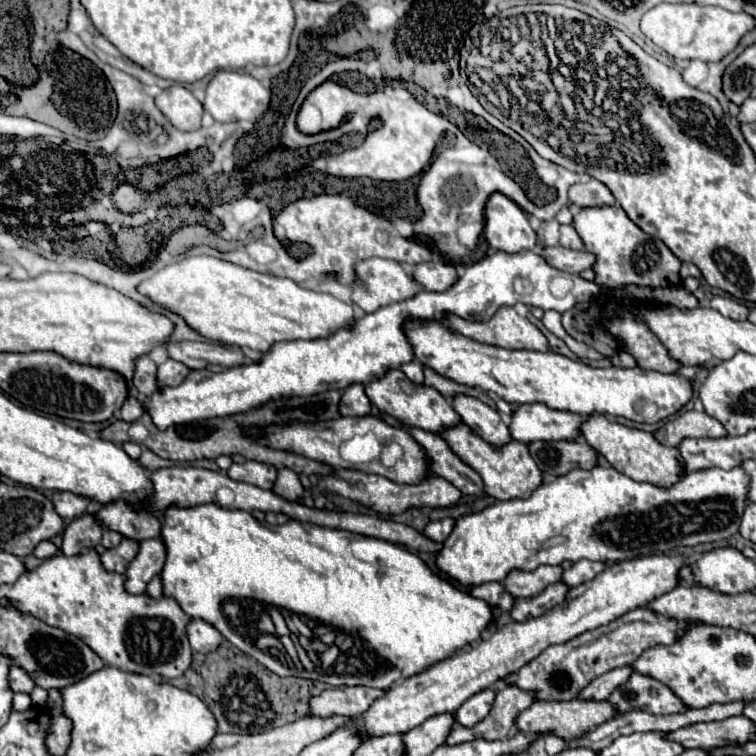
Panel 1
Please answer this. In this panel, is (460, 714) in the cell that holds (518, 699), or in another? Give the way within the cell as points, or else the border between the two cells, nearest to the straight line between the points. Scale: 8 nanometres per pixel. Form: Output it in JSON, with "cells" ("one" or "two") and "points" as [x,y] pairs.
{"cells":"two","points":[[455,723],[458,723],[459,727],[473,728],[478,722],[486,718],[495,700],[496,688]]}

